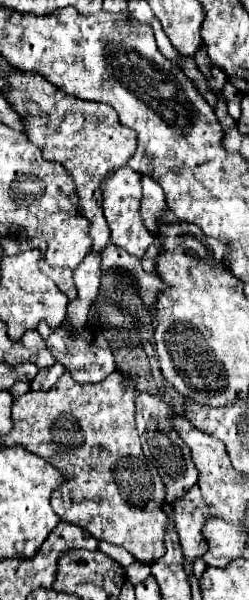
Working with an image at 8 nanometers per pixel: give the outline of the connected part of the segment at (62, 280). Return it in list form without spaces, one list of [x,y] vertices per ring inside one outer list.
[[[40,259],[40,269],[42,273],[46,273],[58,287],[60,291],[68,297],[68,299],[76,299],[76,287],[72,281],[72,271],[70,269],[50,269],[44,259]]]

